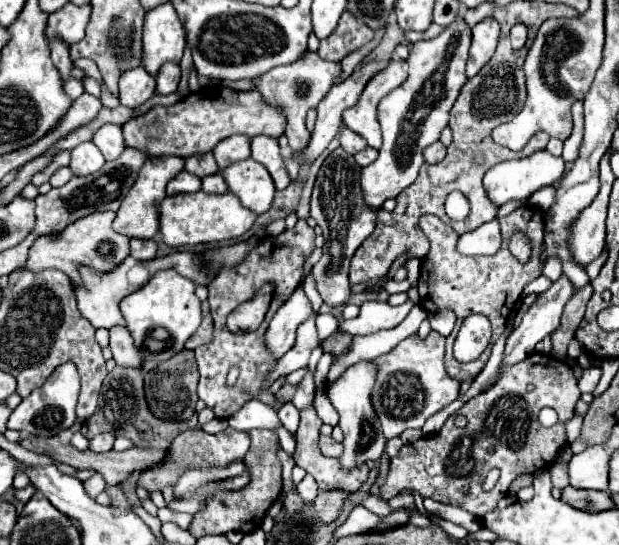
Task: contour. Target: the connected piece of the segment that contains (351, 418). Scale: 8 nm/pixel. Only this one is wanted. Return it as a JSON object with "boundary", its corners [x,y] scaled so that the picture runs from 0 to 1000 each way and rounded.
{"boundary":[[[585,662],[585,666],[575,666],[572,673],[562,673],[553,684],[553,692],[540,706],[530,710],[533,736],[536,736],[540,750],[549,758],[546,783],[556,794],[556,809],[553,809],[556,831],[546,839],[553,861],[569,861],[569,857],[578,857],[595,846],[611,846],[620,831],[624,806],[617,798],[614,772],[611,772],[601,736],[598,736],[604,692],[607,692],[607,670],[601,662]]]}

